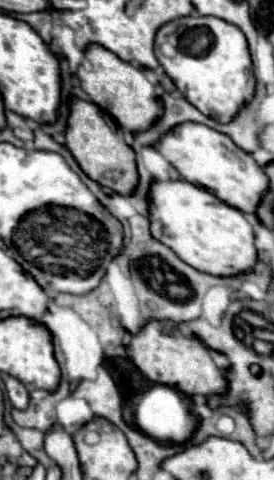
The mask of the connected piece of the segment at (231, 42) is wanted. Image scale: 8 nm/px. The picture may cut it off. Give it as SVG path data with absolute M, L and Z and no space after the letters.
M184 16L156 32L154 52L180 94L202 114L230 122L254 94L254 74L246 38L240 28L214 16Z

